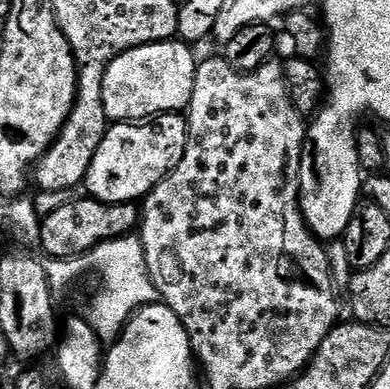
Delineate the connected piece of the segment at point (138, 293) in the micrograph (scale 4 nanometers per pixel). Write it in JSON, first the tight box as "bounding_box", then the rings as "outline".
{"bounding_box":[46,237,159,344],"outline":[[[141,237],[113,238],[107,242],[99,242],[96,249],[88,251],[80,258],[51,258],[46,262],[50,289],[55,292],[68,289],[77,278],[84,277],[89,270],[98,274],[98,291],[90,302],[88,321],[103,344],[113,344],[117,342],[135,312],[159,301],[158,289],[148,272]]]}

